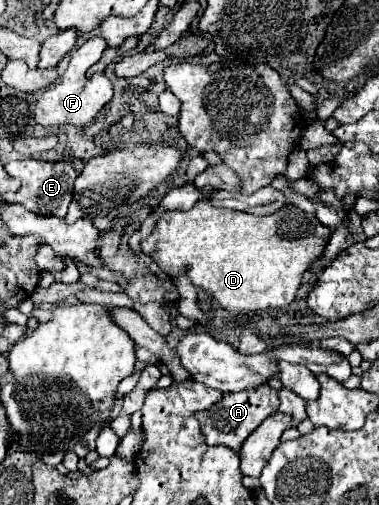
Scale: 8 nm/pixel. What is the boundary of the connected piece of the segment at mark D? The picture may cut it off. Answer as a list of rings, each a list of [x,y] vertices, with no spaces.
[[[202,198],[186,212],[164,214],[140,246],[168,276],[188,274],[196,288],[208,290],[214,302],[236,314],[288,306],[296,298],[304,272],[322,256],[330,236],[330,228],[322,226],[314,214],[292,204],[272,216],[254,216],[216,208]]]

